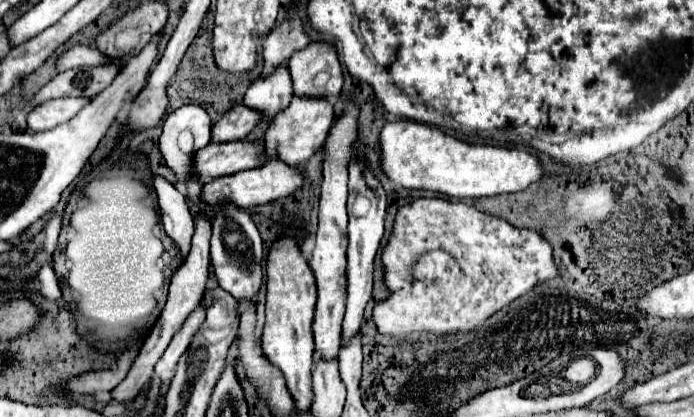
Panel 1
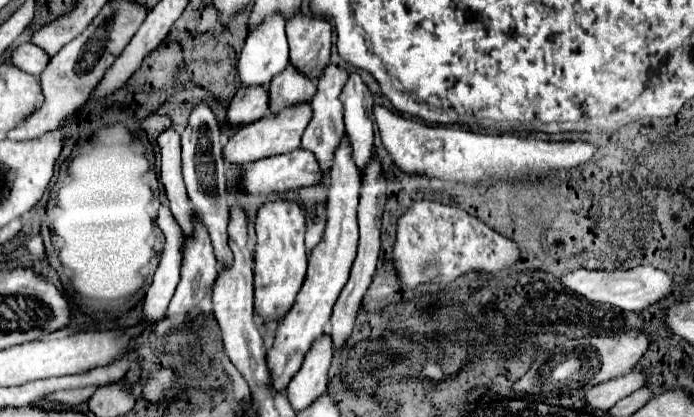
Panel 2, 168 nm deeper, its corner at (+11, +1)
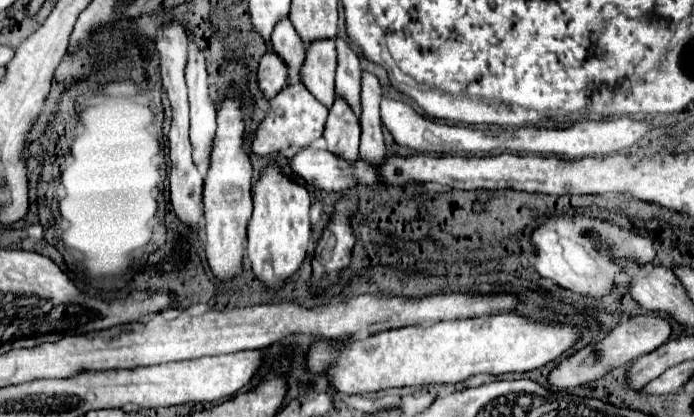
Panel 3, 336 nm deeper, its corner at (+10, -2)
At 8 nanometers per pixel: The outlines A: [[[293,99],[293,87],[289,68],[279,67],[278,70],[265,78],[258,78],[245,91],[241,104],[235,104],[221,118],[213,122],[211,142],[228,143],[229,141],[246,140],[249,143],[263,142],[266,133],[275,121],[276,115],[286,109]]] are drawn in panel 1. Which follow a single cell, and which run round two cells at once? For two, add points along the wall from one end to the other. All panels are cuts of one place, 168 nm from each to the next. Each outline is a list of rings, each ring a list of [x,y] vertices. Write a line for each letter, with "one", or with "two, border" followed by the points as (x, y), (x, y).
A: two, border (241, 104), (255, 110), (260, 115), (255, 125), (244, 137), (245, 139)

